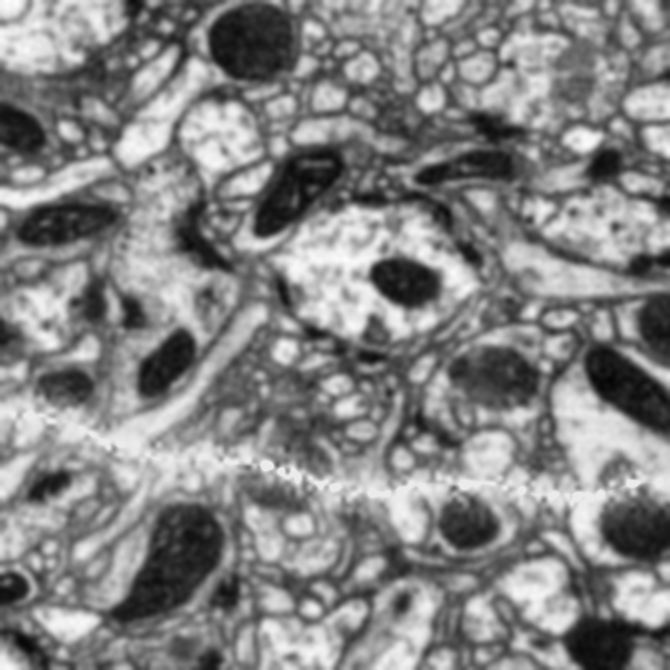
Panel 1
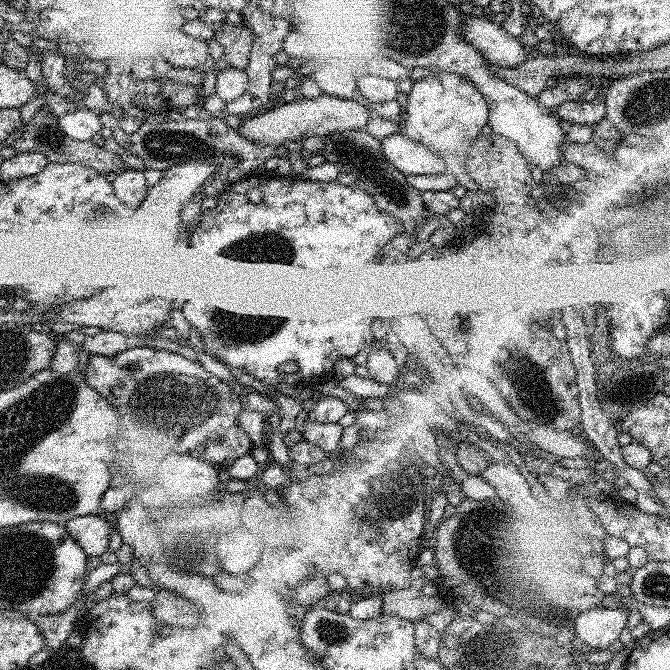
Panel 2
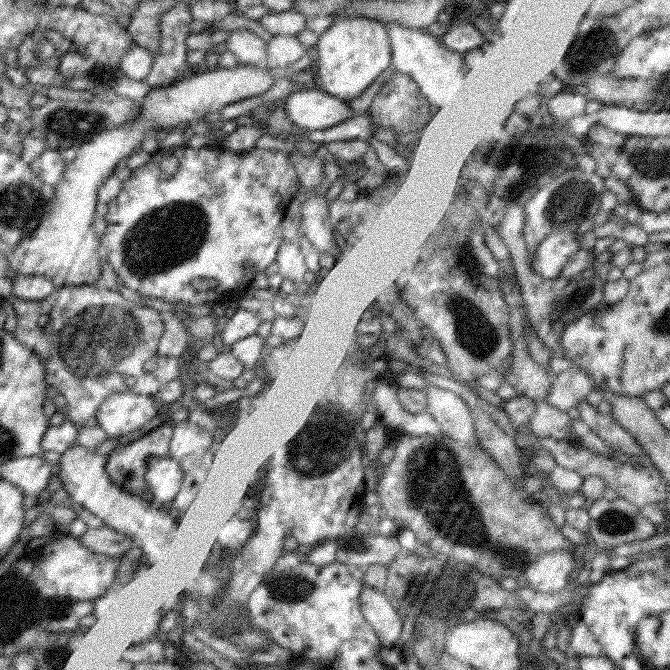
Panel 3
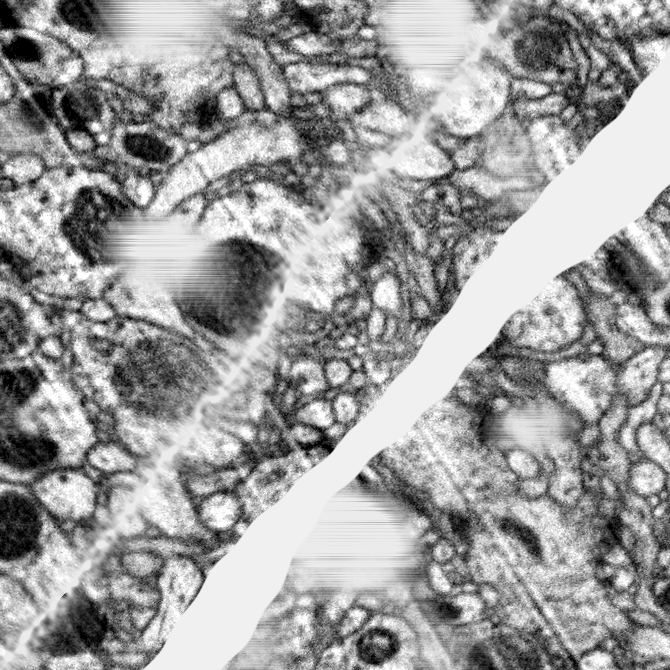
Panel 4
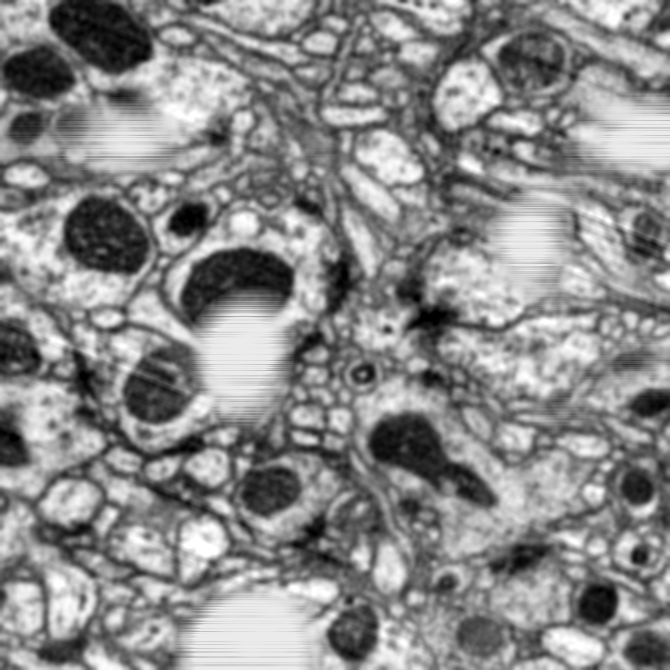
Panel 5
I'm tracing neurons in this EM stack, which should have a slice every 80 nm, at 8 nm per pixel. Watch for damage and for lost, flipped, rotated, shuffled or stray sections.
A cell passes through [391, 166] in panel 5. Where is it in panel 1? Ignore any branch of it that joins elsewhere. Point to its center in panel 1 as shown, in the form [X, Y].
[247, 183]

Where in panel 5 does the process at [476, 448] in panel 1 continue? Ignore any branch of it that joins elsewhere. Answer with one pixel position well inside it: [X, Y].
[210, 467]

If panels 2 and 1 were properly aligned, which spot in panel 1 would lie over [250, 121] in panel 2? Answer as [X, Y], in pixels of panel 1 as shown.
[413, 141]

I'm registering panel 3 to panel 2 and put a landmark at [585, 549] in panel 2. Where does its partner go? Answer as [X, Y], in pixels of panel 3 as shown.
[537, 488]

